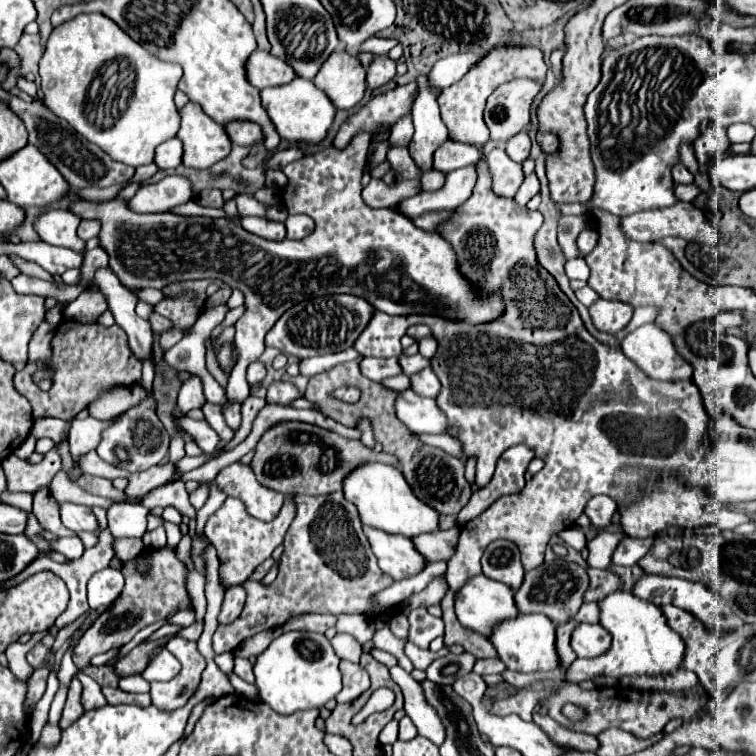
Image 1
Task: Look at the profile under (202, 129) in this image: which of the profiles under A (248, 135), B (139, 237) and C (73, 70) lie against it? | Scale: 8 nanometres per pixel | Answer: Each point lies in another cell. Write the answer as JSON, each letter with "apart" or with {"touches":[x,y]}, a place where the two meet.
{"A":{"touches":[227,134]},"B":"apart","C":{"touches":[179,123]}}

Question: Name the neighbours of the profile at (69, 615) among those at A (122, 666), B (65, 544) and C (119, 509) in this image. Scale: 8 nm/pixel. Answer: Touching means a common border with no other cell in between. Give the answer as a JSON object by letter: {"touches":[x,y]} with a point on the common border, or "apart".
{"A":"apart","B":{"touches":[79,557]},"C":{"touches":[110,532]}}

